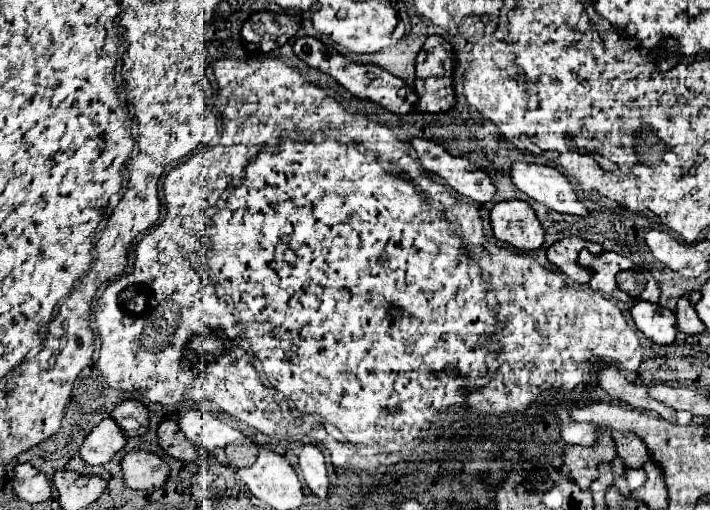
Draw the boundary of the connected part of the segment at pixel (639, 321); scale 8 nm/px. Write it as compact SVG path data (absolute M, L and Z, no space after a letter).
M636 300L630 314L632 314L636 328L648 340L652 340L656 344L672 344L674 342L676 328L674 328L672 310L668 310L660 304L654 304L654 302Z

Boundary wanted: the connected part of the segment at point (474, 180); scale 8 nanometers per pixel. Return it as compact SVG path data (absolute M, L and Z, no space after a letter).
M412 138L410 144L416 150L424 170L446 180L446 184L452 186L458 194L478 204L492 200L496 192L492 180L482 170L474 168L468 158L450 156L442 146L424 138Z

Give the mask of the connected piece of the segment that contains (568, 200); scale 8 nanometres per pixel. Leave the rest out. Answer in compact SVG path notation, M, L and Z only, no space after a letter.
M512 162L510 178L518 190L550 210L578 216L588 214L588 210L576 198L570 182L552 166Z

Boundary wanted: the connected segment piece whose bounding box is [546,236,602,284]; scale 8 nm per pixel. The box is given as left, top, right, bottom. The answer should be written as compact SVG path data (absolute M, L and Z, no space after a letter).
M562 238L558 240L556 244L552 244L548 250L546 250L546 258L558 266L568 278L572 278L574 282L578 284L586 284L588 278L590 278L590 270L588 268L582 268L576 260L578 252L582 248L588 248L592 254L600 254L602 252L602 246L596 244L596 242L588 242L588 240L582 240L582 238Z

